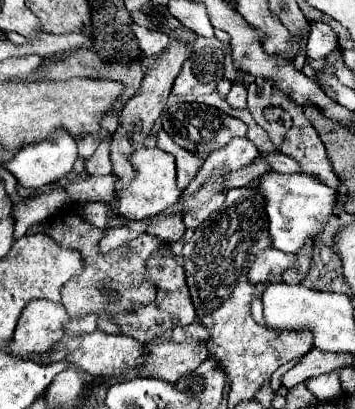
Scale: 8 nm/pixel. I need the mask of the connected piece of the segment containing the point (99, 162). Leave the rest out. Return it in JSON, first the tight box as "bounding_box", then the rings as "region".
{"bounding_box":[85,136,113,174],"region":[[[111,136],[101,140],[95,154],[89,160],[85,160],[85,170],[89,174],[111,174],[113,172],[113,164],[109,158],[109,146],[111,146]]]}

